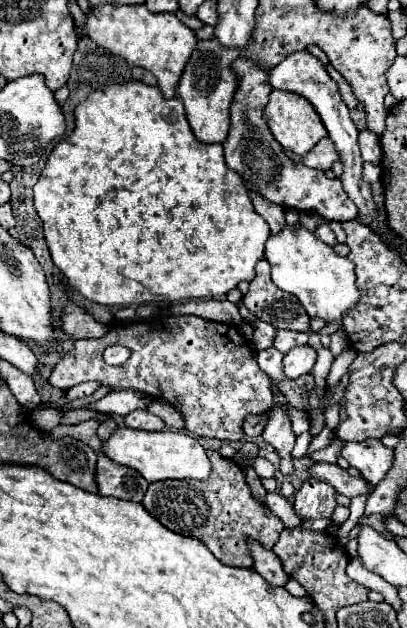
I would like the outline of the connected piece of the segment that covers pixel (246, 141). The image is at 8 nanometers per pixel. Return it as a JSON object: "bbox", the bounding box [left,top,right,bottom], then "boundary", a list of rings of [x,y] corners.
{"bbox":[224,55,358,221],"boundary":[[[244,55],[232,61],[230,67],[236,71],[238,89],[230,105],[230,135],[224,141],[228,167],[234,169],[244,179],[244,183],[248,183],[248,189],[252,193],[260,193],[264,201],[282,205],[286,209],[312,211],[320,217],[326,217],[328,221],[358,219],[358,207],[348,197],[348,193],[344,193],[342,181],[338,177],[330,179],[320,169],[310,169],[302,163],[294,163],[270,133],[264,119],[264,107],[272,93],[268,69]]]}

